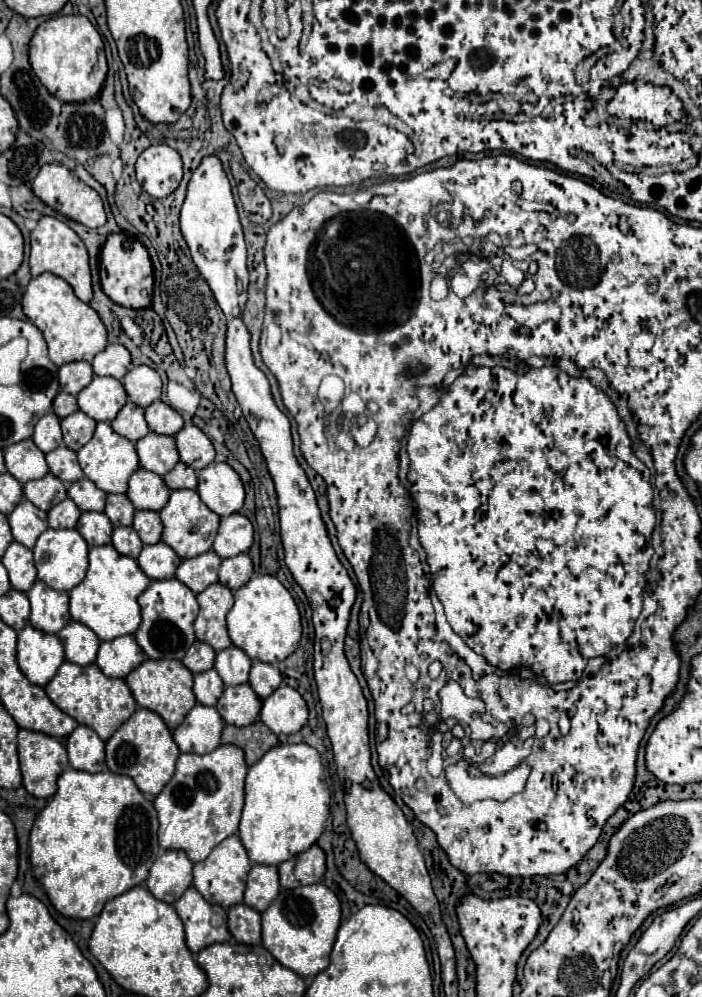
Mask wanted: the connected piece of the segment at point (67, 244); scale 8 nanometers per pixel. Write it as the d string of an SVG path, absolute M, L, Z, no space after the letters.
M42 217L30 235L30 271L32 271L32 277L38 277L46 271L54 273L72 285L78 299L86 303L92 299L92 277L90 277L90 265L88 265L88 251L82 239L66 223L62 223L56 217Z

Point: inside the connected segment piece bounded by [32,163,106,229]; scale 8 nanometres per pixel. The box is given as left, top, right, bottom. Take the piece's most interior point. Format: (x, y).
(56, 186)

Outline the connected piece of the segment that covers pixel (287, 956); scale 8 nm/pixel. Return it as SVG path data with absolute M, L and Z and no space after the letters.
M322 883L282 889L276 901L262 913L264 947L294 973L314 977L330 963L330 951L340 927L340 901Z

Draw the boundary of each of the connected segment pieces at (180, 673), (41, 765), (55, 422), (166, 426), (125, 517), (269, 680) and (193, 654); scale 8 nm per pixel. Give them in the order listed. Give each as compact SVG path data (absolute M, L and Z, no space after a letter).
M146 659L142 665L138 665L128 677L126 683L140 707L152 709L158 715L162 715L164 723L170 731L174 731L186 717L186 713L196 705L196 695L192 693L194 675L176 659Z
M20 729L18 755L26 791L34 797L52 797L58 777L68 769L66 747L56 737Z
M54 413L44 415L34 429L32 441L38 445L40 451L50 453L52 449L62 445L62 431L60 431L60 417Z
M160 399L146 407L146 421L148 427L160 435L176 435L184 427L184 419L180 417L180 413Z
M110 493L106 499L106 511L104 513L110 517L114 527L120 527L120 525L132 525L136 509L126 495Z
M254 661L252 663L250 687L258 693L258 697L266 699L266 695L276 691L280 687L280 683L282 683L282 675L280 675L280 671L274 665L262 663L262 661Z
M196 641L196 643L192 643L192 647L186 651L182 663L184 663L192 673L202 673L202 671L208 671L208 669L214 667L214 657L216 657L216 651L214 651L208 643Z

